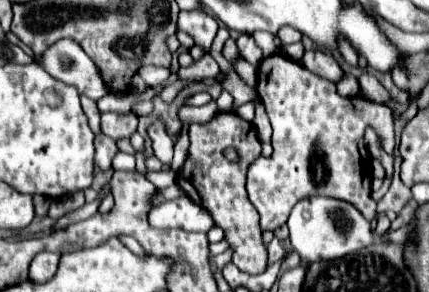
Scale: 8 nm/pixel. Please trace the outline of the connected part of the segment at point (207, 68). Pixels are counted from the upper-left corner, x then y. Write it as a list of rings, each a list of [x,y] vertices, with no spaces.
[[[210,54],[204,55],[189,67],[181,67],[178,77],[181,79],[201,81],[204,78],[214,79],[220,73],[220,68]]]

